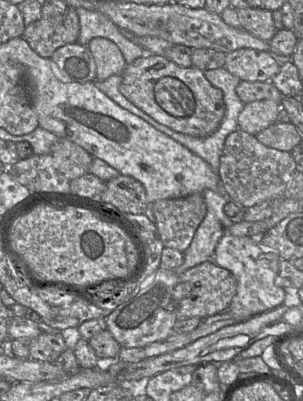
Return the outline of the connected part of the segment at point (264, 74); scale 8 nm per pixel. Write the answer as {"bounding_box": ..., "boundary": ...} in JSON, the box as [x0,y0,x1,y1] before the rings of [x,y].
{"bounding_box":[224,48,281,82],"boundary":[[[252,48],[226,53],[224,65],[232,75],[249,82],[269,82],[280,67],[281,61],[271,52]]]}

